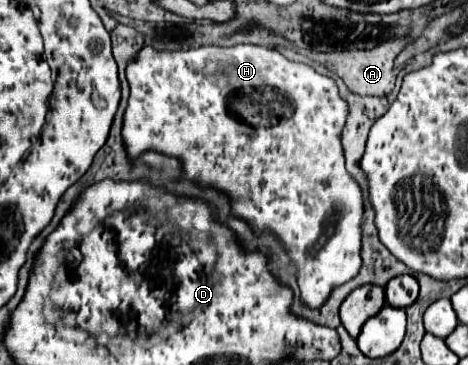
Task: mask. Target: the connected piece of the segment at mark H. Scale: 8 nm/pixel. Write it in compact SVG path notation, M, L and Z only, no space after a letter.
M145 45L143 51L139 51L139 55L135 55L135 59L131 59L131 63L127 65L127 81L131 87L131 97L129 97L129 105L123 113L121 137L123 137L127 157L131 161L139 159L147 151L157 151L167 157L177 157L183 165L183 179L192 179L199 181L203 186L209 185L219 191L225 191L231 201L231 215L233 217L241 217L243 221L247 221L255 235L271 231L275 235L275 239L279 243L283 243L285 253L297 265L297 285L299 285L301 301L311 309L319 309L327 301L327 295L331 295L331 291L335 287L339 287L339 285L355 279L355 275L359 275L359 269L363 265L359 251L361 251L365 207L363 207L363 193L361 193L359 183L345 169L345 155L343 155L343 145L341 145L341 131L343 131L343 123L347 119L349 105L339 95L339 87L331 77L317 73L311 65L283 57L277 49L267 49L261 45L235 45L235 47L227 47L227 49L223 49L223 47L197 47L197 49L175 49L175 51L169 51L169 49L159 51L151 45Z

